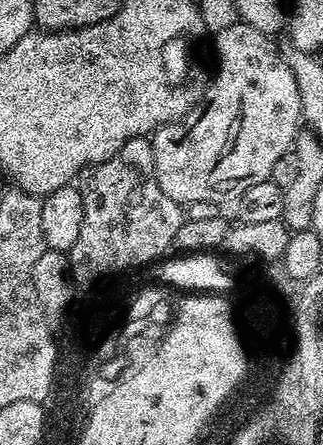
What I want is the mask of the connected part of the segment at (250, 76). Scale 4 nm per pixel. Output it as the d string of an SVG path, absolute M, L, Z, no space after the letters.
M241 22L228 26L228 30L213 33L212 52L216 57L216 71L206 90L204 107L189 121L190 125L186 122L162 124L149 137L156 158L156 182L160 182L160 190L164 190L164 194L177 204L188 206L192 202L221 201L222 195L234 187L244 189L256 182L269 180L275 175L278 159L293 149L300 135L298 124L303 123L300 90L279 45L270 40L273 39L267 33L256 30L256 26Z

